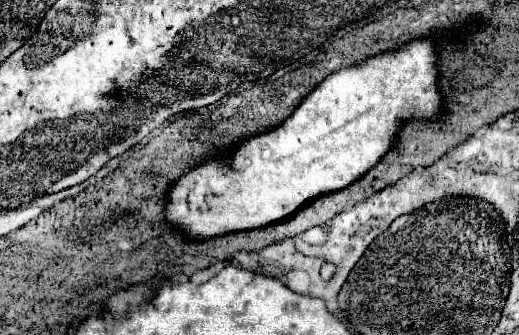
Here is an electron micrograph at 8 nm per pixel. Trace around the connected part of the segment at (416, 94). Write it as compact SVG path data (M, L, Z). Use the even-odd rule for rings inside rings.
M415 40L397 52L379 54L357 66L333 72L305 96L295 114L281 126L239 144L229 160L213 158L181 176L169 194L171 204L167 206L165 218L185 230L191 238L211 238L227 232L251 230L287 218L319 194L341 190L363 176L395 144L399 126L405 120L415 116L431 118L437 114L437 106L441 106L441 94L437 90L433 40Z

